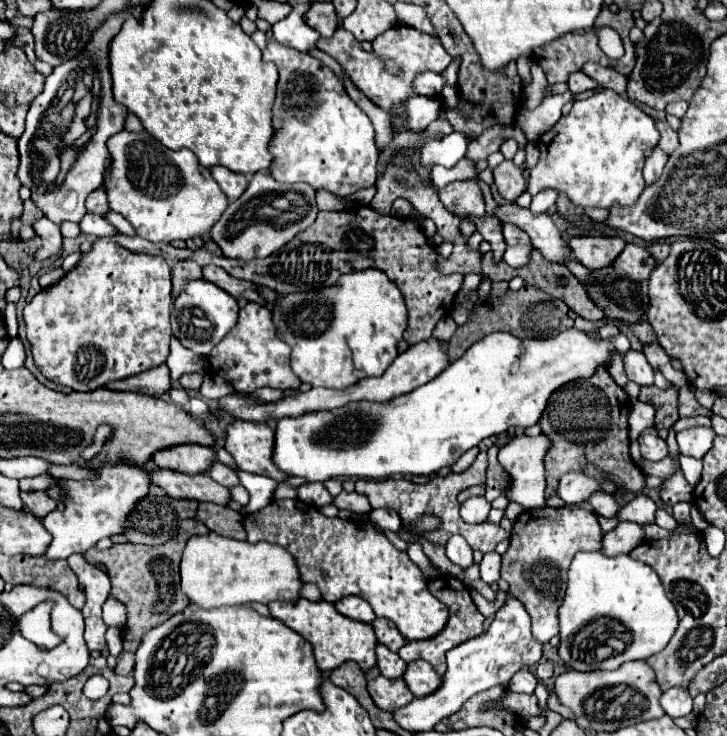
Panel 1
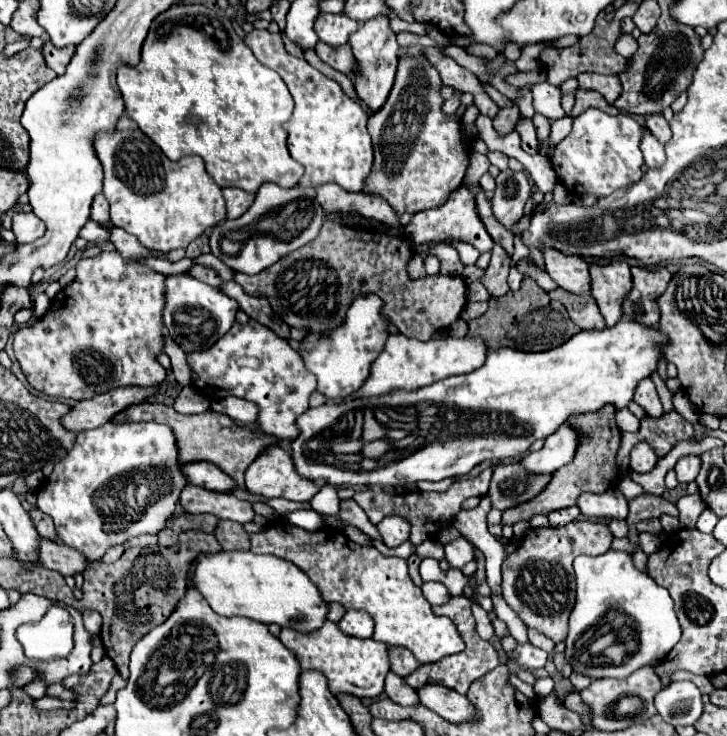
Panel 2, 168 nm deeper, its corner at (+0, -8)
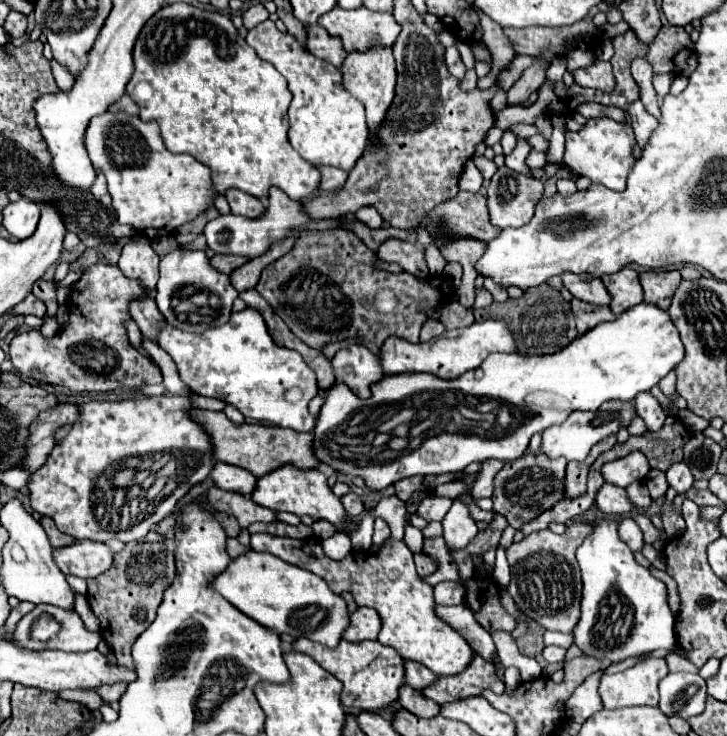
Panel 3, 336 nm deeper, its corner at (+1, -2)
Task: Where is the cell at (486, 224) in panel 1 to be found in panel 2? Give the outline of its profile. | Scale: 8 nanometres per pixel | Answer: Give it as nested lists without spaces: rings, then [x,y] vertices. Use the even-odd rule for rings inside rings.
[[[499,244],[493,246],[493,258],[489,268],[485,270],[481,282],[487,288],[487,292],[491,296],[501,296],[509,292],[507,286],[507,274],[509,274],[509,266],[511,266],[511,258],[507,256],[507,252],[503,248],[499,248]]]

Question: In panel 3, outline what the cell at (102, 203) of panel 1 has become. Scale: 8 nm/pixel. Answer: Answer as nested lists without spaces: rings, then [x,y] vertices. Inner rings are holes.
[[[98,172],[98,178],[96,178],[94,186],[90,188],[90,192],[92,192],[92,196],[94,196],[100,204],[110,206],[110,194],[108,194],[108,188],[106,188],[106,180],[102,178],[102,174],[100,174],[100,172]]]

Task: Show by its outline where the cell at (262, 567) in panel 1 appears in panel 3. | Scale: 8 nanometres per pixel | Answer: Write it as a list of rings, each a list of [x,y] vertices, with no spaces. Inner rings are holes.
[[[248,550],[240,554],[224,572],[214,576],[208,586],[240,612],[278,634],[286,632],[294,638],[304,636],[334,648],[346,628],[348,610],[342,596],[336,596],[316,574],[288,564],[270,552]]]

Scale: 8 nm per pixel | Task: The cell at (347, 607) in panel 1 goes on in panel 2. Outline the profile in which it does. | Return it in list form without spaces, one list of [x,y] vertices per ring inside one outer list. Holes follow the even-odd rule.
[[[347,610],[347,614],[345,614],[343,620],[339,622],[339,628],[341,628],[347,636],[371,638],[373,620],[371,620],[371,616],[367,616],[367,612],[363,612],[363,610]]]

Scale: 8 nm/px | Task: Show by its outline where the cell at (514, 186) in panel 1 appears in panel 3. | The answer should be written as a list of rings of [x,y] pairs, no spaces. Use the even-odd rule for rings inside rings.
[[[506,166],[498,168],[488,186],[490,222],[498,228],[518,228],[526,224],[542,192],[544,186],[540,180],[518,174]]]

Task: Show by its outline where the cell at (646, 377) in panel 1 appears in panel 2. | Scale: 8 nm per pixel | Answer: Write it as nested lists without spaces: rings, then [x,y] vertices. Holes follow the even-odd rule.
[[[641,380],[641,382],[639,382],[639,388],[635,390],[635,398],[633,398],[633,400],[645,410],[647,416],[651,416],[651,418],[663,416],[661,402],[659,402],[655,384],[653,384],[651,380]]]

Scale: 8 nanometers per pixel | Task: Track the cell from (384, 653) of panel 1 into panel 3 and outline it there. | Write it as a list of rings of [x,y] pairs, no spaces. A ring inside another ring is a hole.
[[[404,684],[398,690],[398,702],[402,704],[402,708],[406,708],[408,712],[422,716],[422,718],[432,718],[438,714],[438,704],[432,702],[430,698],[426,698],[420,690],[410,688],[408,684]]]

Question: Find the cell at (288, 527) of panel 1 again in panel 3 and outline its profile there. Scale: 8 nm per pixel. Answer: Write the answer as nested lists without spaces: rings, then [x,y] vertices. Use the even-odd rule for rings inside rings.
[[[252,534],[250,546],[252,550],[272,552],[290,564],[314,572],[322,580],[326,580],[326,584],[334,594],[350,592],[358,606],[374,608],[382,620],[378,640],[386,646],[392,646],[402,658],[416,660],[428,666],[436,676],[458,674],[464,670],[464,666],[470,664],[472,660],[470,644],[454,628],[442,622],[442,618],[438,618],[434,610],[436,602],[432,596],[432,586],[416,574],[412,552],[402,540],[390,542],[378,554],[366,550],[354,550],[342,560],[328,558],[322,550],[320,540],[316,538],[296,540],[272,534]]]

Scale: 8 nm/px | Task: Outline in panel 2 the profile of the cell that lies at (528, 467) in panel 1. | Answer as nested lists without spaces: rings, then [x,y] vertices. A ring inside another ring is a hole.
[[[563,424],[555,434],[545,438],[545,446],[539,452],[531,452],[521,460],[521,464],[535,474],[553,474],[575,458],[577,446],[579,432],[575,432],[571,424]]]

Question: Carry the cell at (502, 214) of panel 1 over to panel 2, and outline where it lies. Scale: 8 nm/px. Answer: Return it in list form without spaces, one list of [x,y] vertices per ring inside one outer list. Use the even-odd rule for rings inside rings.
[[[543,250],[547,274],[567,292],[585,294],[591,290],[589,264],[579,256],[565,256],[555,250]]]

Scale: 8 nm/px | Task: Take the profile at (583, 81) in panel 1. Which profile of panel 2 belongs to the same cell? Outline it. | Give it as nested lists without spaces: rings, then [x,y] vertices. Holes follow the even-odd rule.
[[[579,88],[577,90],[577,98],[575,98],[575,106],[573,106],[573,110],[571,110],[569,116],[575,118],[575,116],[579,116],[579,112],[585,112],[585,108],[599,108],[599,110],[603,110],[607,114],[617,114],[619,112],[609,102],[605,102],[605,98],[599,92]]]

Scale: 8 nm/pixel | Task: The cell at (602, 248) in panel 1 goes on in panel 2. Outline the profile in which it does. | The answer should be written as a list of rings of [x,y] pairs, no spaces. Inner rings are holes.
[[[613,260],[607,264],[591,264],[591,296],[595,298],[607,326],[613,326],[621,318],[621,302],[631,292],[631,270],[625,260]]]

